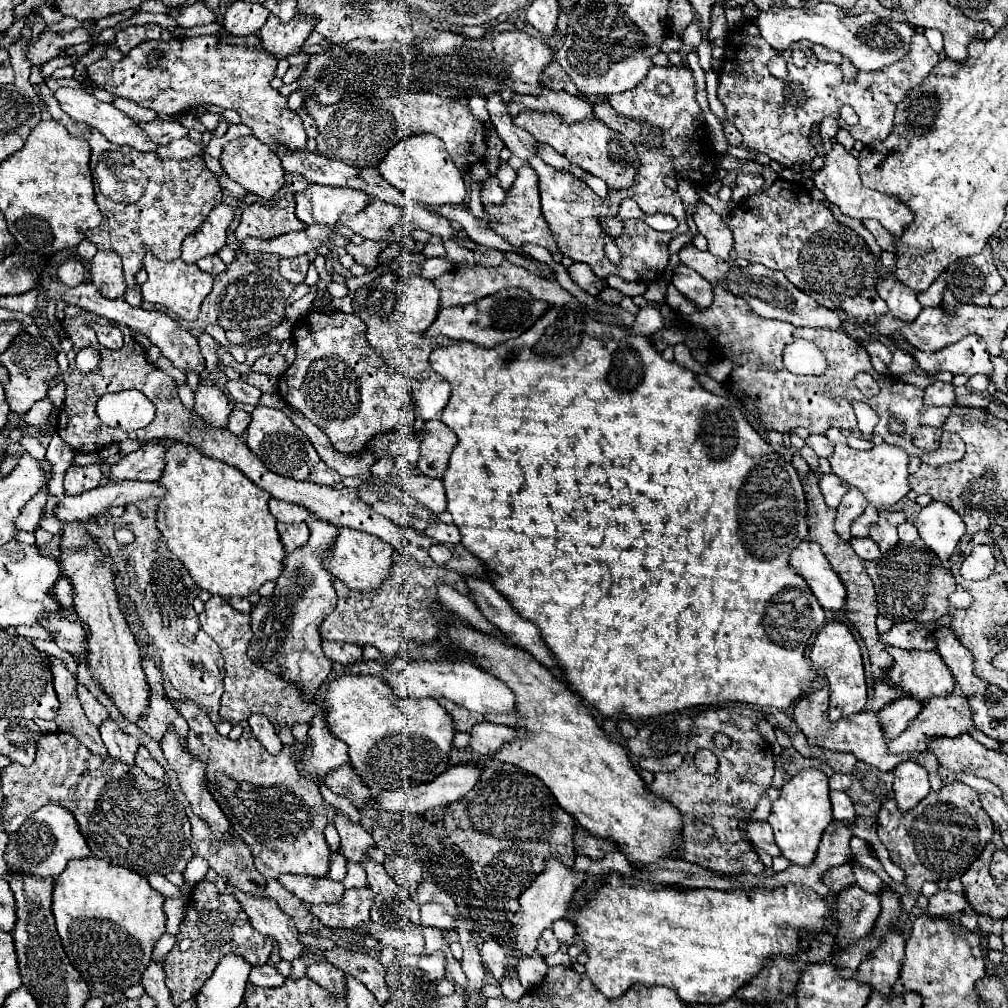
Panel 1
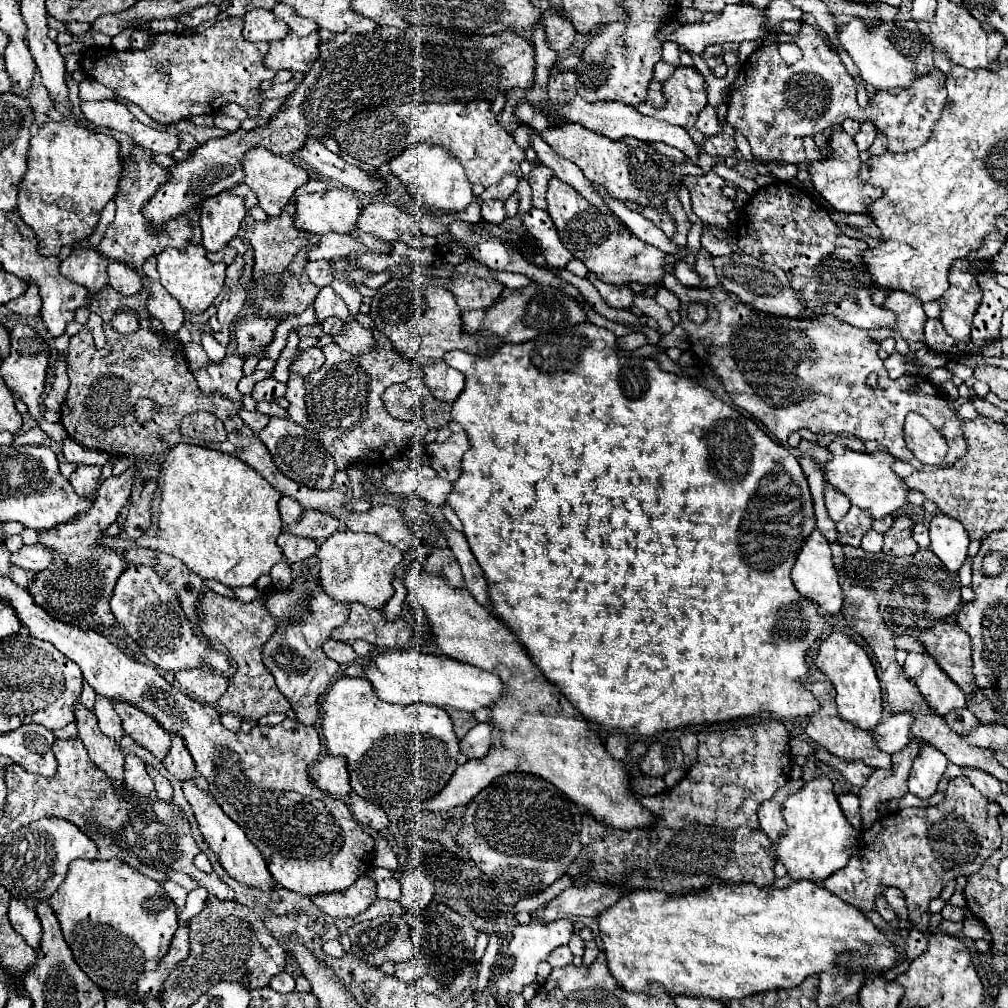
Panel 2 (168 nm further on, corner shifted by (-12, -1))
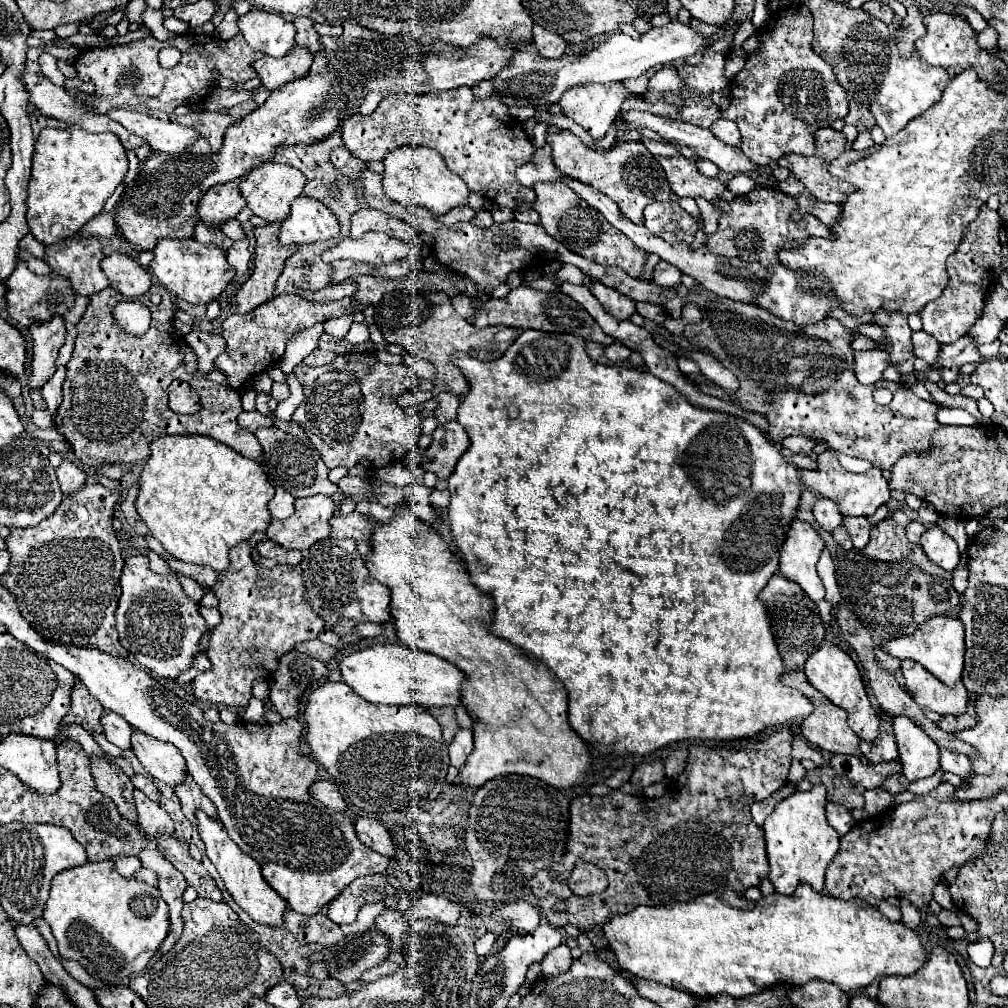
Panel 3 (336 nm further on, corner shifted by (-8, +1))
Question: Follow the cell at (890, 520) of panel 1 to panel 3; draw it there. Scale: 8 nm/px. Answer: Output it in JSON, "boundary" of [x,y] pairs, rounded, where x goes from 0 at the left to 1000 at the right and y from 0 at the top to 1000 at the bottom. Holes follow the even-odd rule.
{"boundary":[[[896,506],[884,508],[878,516],[868,520],[864,524],[862,540],[854,546],[856,552],[872,558],[892,558],[900,556],[908,562],[912,562],[918,569],[926,569],[930,563],[918,556],[918,550],[914,548],[914,542],[902,540],[898,532],[898,522],[902,520],[902,514]]]}

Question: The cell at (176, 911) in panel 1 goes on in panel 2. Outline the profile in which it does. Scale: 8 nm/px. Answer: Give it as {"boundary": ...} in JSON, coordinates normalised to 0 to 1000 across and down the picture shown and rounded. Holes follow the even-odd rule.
{"boundary":[[[168,873],[168,875],[162,877],[162,883],[168,887],[168,891],[174,895],[176,901],[184,901],[184,893],[186,893],[186,883],[184,881],[180,881],[178,877]]]}

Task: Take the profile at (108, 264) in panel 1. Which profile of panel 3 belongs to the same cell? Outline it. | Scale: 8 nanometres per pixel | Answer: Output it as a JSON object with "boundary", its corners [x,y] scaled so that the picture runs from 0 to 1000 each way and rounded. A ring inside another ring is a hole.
{"boundary":[[[110,252],[102,256],[100,266],[110,278],[110,284],[126,296],[136,296],[144,292],[152,282],[150,272],[138,260],[124,252]]]}

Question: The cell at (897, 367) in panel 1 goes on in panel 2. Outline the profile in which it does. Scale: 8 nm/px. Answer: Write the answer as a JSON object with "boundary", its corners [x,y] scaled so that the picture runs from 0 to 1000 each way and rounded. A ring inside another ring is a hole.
{"boundary":[[[886,349],[880,357],[878,357],[878,365],[880,365],[880,369],[882,369],[882,375],[892,375],[892,373],[896,373],[898,369],[900,369],[900,357],[898,357],[898,353],[896,351],[892,351],[892,349]]]}

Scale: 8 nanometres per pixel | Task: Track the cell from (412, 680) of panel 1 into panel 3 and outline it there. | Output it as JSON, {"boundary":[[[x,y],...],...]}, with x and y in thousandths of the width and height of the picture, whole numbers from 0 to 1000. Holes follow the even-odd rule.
{"boundary":[[[372,639],[338,651],[336,667],[338,675],[348,681],[350,687],[370,698],[412,698],[418,702],[438,702],[453,700],[457,696],[459,671],[453,661],[430,649],[414,647],[396,639]]]}

